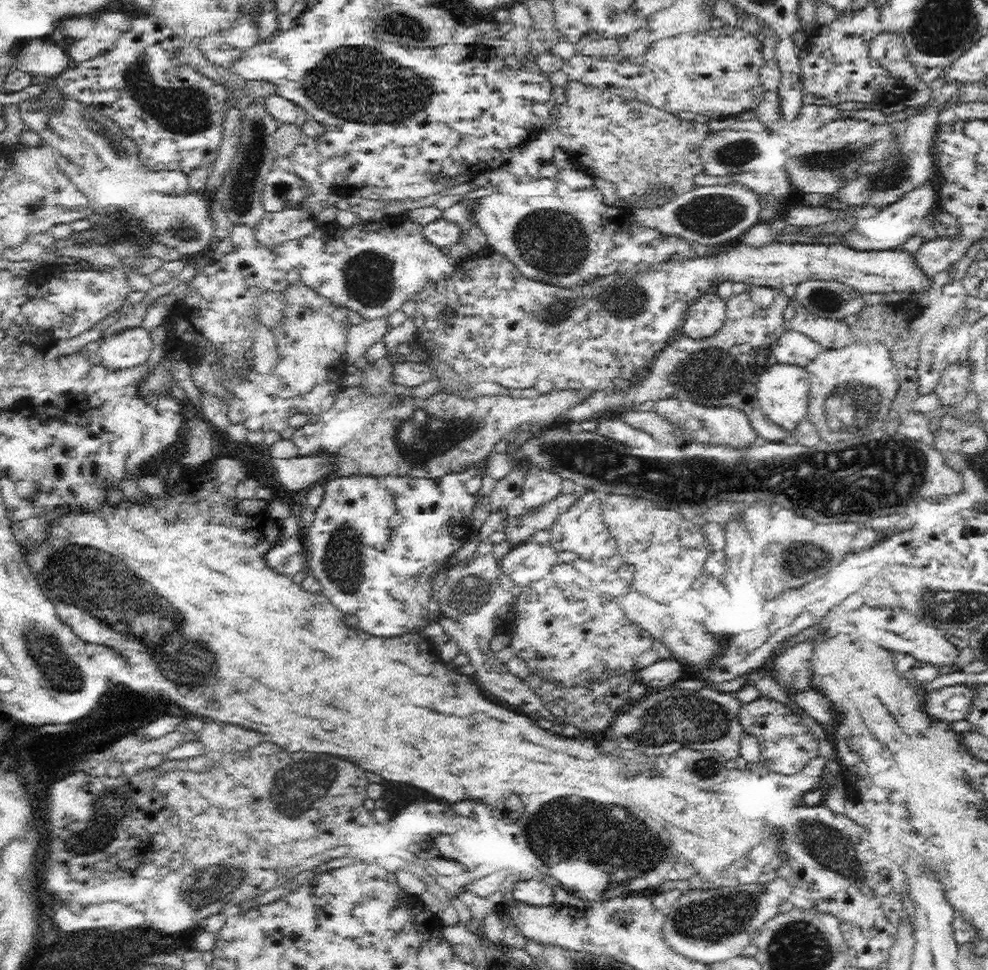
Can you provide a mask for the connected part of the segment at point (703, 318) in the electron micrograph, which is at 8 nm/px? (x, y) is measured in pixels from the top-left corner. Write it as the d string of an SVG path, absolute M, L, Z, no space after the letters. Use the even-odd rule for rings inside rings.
M714 291L696 300L688 308L688 316L681 334L693 337L707 337L716 332L725 321L725 300Z

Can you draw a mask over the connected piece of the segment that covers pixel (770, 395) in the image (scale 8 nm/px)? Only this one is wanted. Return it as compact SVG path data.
M773 362L763 370L757 389L764 414L776 424L793 430L794 425L804 418L808 406L808 393L811 380L806 367Z

